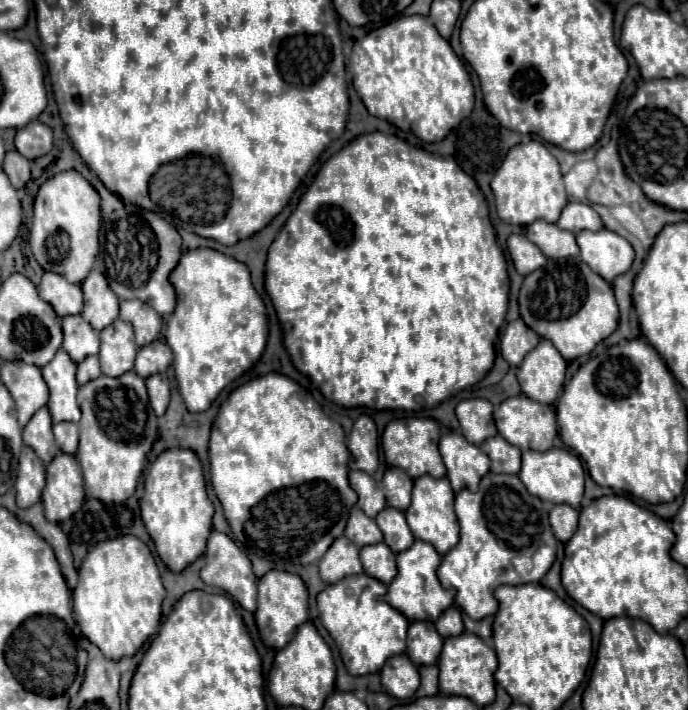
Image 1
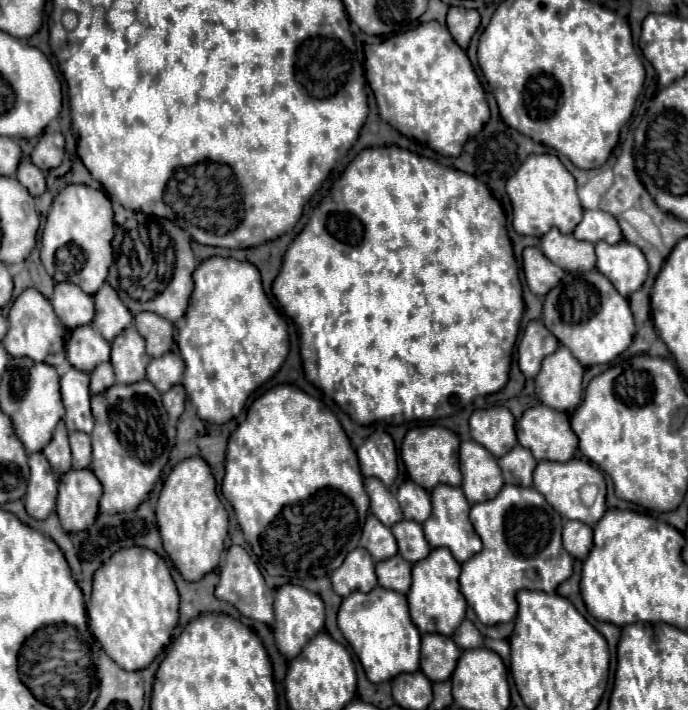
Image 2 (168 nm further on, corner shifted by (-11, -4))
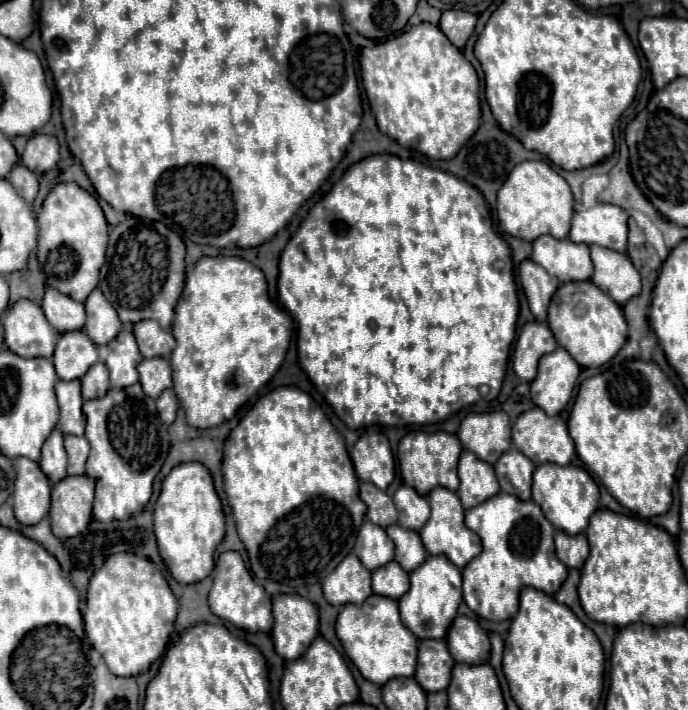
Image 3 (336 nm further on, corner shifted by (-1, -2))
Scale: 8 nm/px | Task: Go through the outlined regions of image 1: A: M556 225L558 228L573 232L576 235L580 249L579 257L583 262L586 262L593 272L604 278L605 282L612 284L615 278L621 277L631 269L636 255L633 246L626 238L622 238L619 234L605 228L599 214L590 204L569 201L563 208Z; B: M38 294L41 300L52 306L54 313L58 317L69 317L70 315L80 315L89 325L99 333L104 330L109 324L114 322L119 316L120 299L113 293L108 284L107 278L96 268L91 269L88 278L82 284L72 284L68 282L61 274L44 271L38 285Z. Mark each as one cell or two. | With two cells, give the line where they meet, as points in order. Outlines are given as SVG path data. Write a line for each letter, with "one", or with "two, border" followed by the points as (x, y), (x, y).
A: two, border (604, 227), (596, 231), (583, 229), (575, 234)
B: two, border (80, 284), (83, 300), (80, 314)

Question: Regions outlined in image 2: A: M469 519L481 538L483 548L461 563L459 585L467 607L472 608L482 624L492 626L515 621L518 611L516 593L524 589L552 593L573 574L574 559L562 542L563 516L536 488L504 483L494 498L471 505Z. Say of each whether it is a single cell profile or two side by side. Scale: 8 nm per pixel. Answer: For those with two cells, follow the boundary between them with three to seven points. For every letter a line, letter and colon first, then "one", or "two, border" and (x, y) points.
A: one

